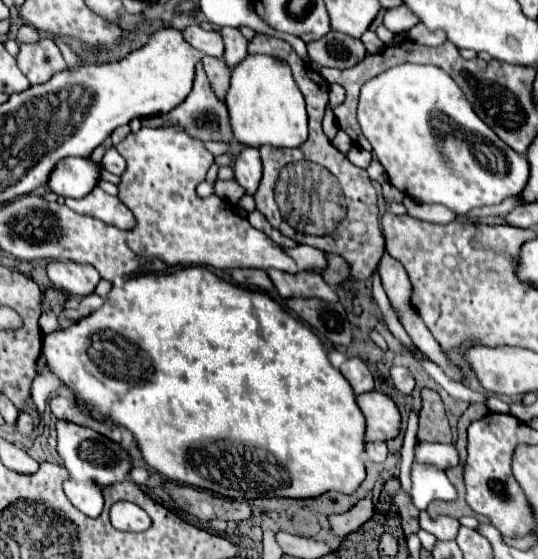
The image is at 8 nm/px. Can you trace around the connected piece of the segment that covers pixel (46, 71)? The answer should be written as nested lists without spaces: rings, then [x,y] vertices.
[[[40,38],[32,44],[20,44],[16,60],[18,68],[30,80],[30,84],[42,84],[44,80],[50,80],[56,72],[68,68],[52,38]]]

